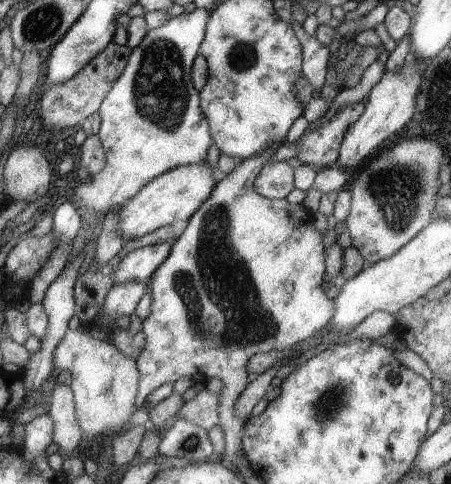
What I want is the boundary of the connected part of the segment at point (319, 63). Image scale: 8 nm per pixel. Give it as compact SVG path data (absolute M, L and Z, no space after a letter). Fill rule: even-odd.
M295 22L295 30L299 30L299 38L303 38L303 75L314 89L314 98L320 96L327 78L327 63L329 62L330 46L323 46L317 36L310 36L301 24Z

